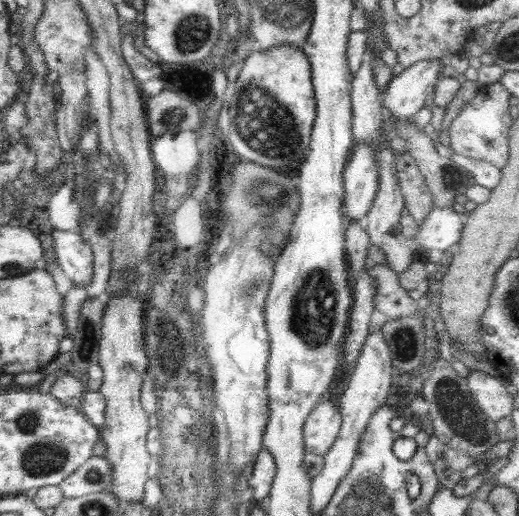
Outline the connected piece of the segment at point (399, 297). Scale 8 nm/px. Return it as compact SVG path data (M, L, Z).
M369 263L366 274L377 281L376 310L388 320L409 317L419 311L420 302L413 300L409 292L399 284L398 276L385 264Z

